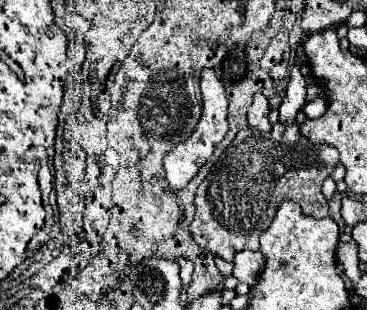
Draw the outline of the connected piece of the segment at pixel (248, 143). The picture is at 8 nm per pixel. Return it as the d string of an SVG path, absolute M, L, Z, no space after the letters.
M276 122L270 132L260 132L252 128L242 128L232 144L224 150L212 172L202 180L196 190L196 216L190 224L190 232L200 248L232 262L234 254L240 250L258 250L258 236L270 226L278 206L284 200L294 200L302 206L302 212L312 218L326 218L328 216L328 202L322 196L322 182L332 174L338 164L338 150L330 146L314 148L302 134L298 132L296 124L280 124Z

